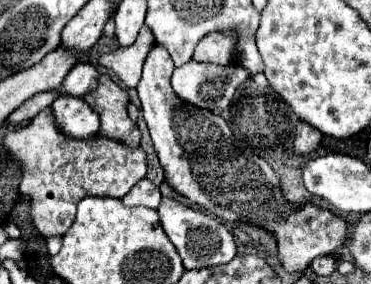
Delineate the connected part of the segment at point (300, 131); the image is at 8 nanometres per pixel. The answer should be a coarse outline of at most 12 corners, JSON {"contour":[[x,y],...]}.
{"contour":[[297,125],[293,153],[305,157],[321,147],[323,133]]}

